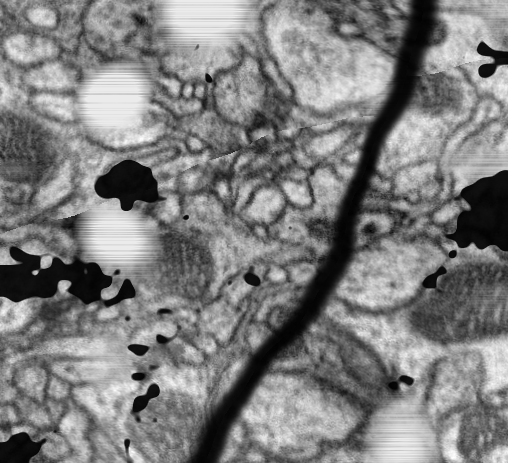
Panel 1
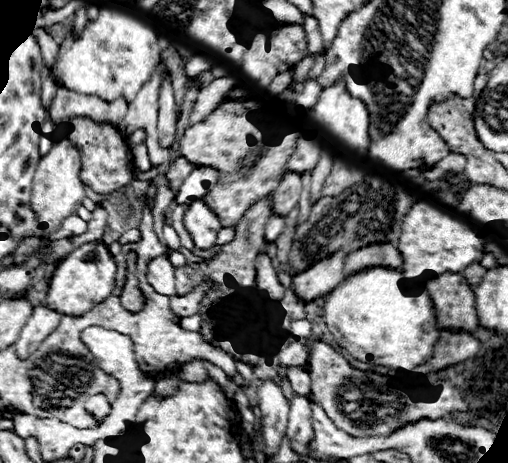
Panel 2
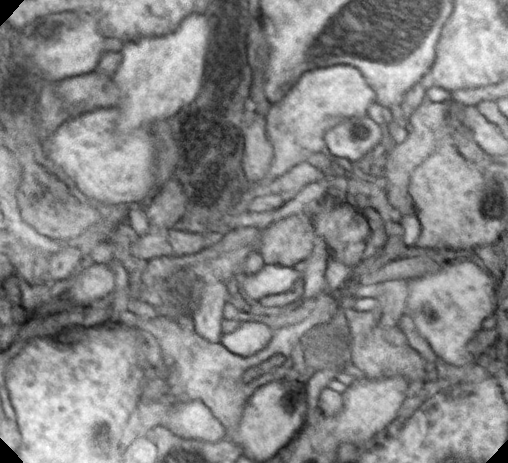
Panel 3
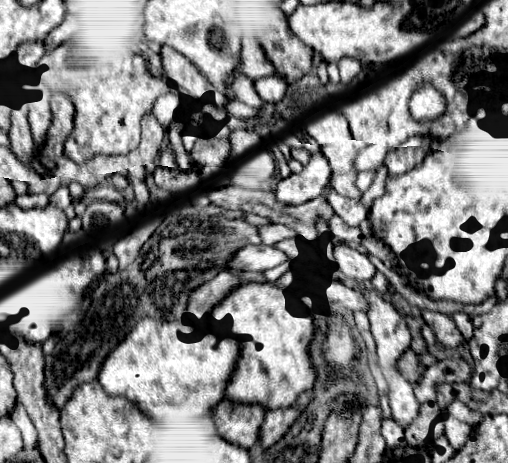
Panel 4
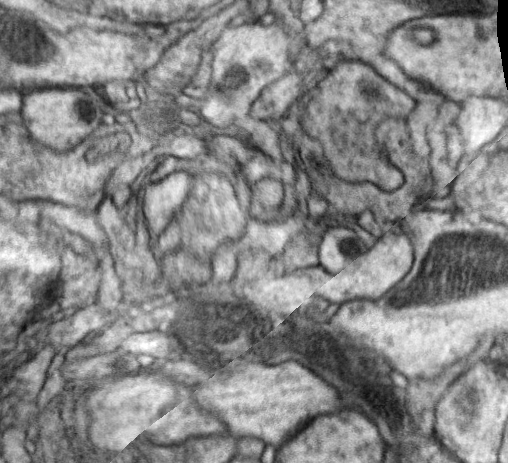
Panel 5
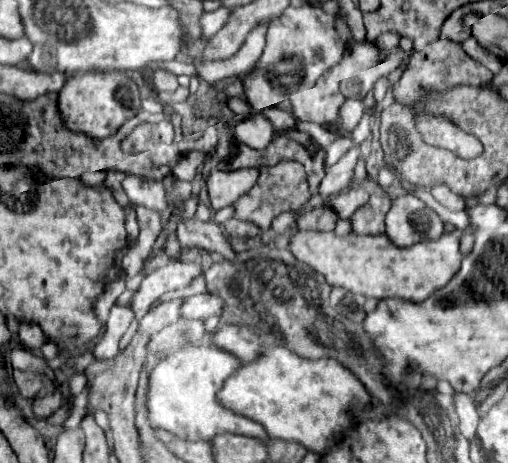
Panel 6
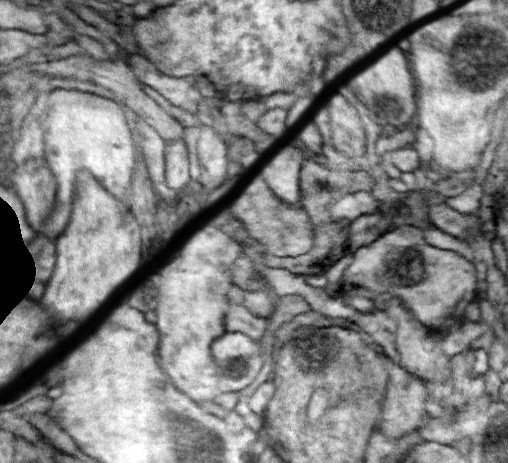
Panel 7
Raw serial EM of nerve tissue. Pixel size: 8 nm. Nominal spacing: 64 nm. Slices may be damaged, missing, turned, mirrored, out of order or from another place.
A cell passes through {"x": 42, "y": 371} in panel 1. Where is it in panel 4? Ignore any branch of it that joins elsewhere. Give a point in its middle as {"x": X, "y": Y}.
{"x": 446, "y": 333}

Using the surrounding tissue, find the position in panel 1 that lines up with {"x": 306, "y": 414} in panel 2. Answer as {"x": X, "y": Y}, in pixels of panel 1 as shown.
{"x": 120, "y": 375}

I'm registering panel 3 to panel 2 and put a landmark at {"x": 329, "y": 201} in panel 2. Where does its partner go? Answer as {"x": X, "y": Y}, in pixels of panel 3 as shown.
{"x": 237, "y": 172}

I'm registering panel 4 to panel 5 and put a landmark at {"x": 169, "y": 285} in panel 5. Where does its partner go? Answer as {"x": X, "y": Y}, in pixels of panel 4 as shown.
{"x": 256, "y": 209}

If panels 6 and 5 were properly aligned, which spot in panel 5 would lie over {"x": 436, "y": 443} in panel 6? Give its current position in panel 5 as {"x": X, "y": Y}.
{"x": 394, "y": 438}

